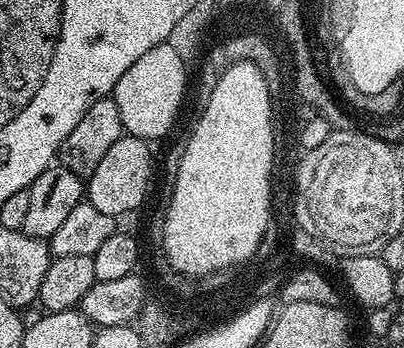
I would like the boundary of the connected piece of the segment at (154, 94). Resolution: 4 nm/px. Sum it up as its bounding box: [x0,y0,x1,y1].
[113,43,186,143]

